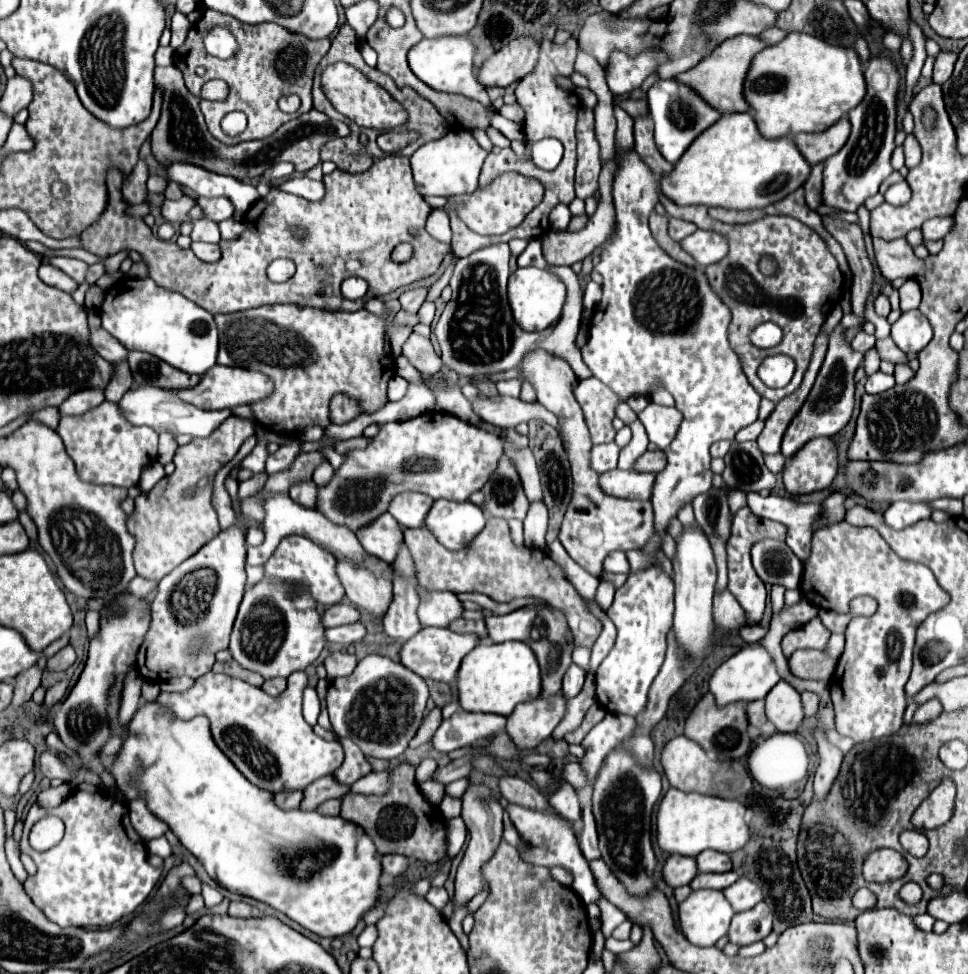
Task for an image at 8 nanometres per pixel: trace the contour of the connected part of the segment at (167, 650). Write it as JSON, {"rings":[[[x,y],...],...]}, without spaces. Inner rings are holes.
{"rings":[[[236,510],[236,524],[222,530],[206,542],[194,556],[184,560],[174,572],[162,578],[152,600],[152,622],[144,638],[146,658],[138,658],[138,672],[150,682],[164,682],[174,676],[200,678],[212,670],[214,656],[228,648],[228,638],[246,584],[246,544],[244,544],[244,516]],[[196,634],[206,634],[208,646],[198,654],[190,654],[190,640]],[[144,666],[148,672],[144,672]]]}

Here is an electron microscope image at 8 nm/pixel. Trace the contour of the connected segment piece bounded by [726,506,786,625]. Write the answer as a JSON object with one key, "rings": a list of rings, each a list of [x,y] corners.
{"rings":[[[740,508],[734,516],[732,522],[732,534],[730,540],[726,544],[726,552],[728,552],[728,590],[734,594],[734,598],[740,602],[740,606],[744,608],[746,617],[748,618],[748,625],[759,624],[766,606],[766,588],[764,582],[758,578],[758,574],[752,568],[750,562],[750,548],[754,542],[762,540],[762,538],[776,538],[776,540],[784,540],[786,538],[786,528],[780,526],[778,522],[772,520],[764,520],[764,518],[754,518],[752,510]]]}

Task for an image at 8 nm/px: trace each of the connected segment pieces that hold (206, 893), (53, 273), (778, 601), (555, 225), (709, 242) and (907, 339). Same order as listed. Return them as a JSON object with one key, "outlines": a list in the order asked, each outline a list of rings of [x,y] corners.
{"outlines":[[[[202,884],[202,896],[204,896],[206,908],[214,908],[214,906],[218,906],[224,900],[224,896],[216,888],[212,888],[208,884]]],[[[42,264],[40,270],[38,270],[38,276],[40,276],[40,280],[44,284],[60,288],[60,290],[64,290],[68,294],[72,294],[76,290],[76,286],[78,286],[70,276],[66,276],[62,270],[58,270],[58,268],[50,266],[50,264]]],[[[778,584],[772,586],[770,598],[773,615],[778,614],[784,606],[784,593],[785,588],[783,586]]],[[[558,204],[558,206],[552,210],[552,214],[550,214],[552,230],[554,230],[554,232],[564,232],[564,230],[568,228],[568,224],[570,224],[570,218],[572,218],[572,214],[570,214],[568,206]]],[[[696,230],[692,236],[684,238],[682,248],[694,256],[700,266],[710,266],[720,262],[728,254],[728,242],[722,234],[710,230]]],[[[918,308],[902,312],[892,324],[892,340],[902,352],[918,354],[932,340],[932,326]]]]}

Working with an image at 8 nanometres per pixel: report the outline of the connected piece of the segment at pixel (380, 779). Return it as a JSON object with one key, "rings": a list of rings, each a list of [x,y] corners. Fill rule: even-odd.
{"rings":[[[389,771],[371,772],[356,781],[349,792],[382,795],[390,787]]]}

